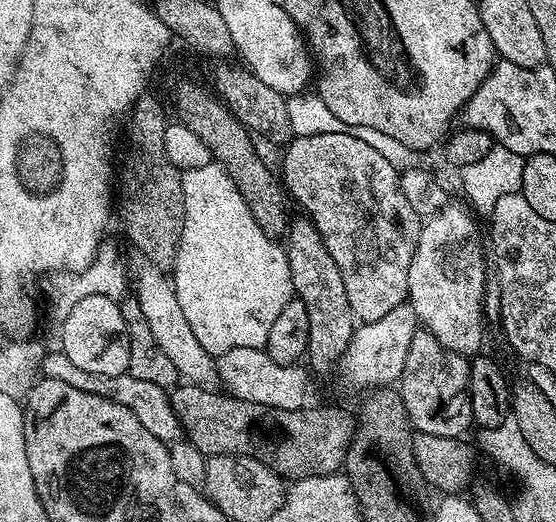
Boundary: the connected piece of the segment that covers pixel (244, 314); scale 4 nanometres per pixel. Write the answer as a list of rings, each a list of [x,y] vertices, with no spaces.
[[[217,163],[188,169],[182,173],[182,206],[184,207],[184,223],[182,224],[182,237],[178,241],[178,254],[174,257],[172,266],[172,284],[178,293],[184,319],[188,319],[188,327],[192,327],[193,334],[196,335],[201,346],[214,349],[214,351],[231,347],[263,348],[268,339],[268,331],[272,331],[272,322],[276,320],[276,315],[280,315],[280,311],[284,311],[284,307],[290,302],[290,298],[295,296],[285,248],[275,238],[269,237],[260,227],[260,223],[256,223],[256,219],[252,219],[252,211],[248,211],[248,203],[244,203],[236,183],[232,183],[225,169]]]

